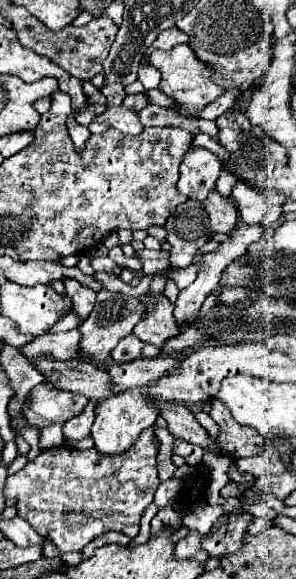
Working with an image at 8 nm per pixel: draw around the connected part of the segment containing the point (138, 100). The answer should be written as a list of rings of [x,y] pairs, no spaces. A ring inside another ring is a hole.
[[[142,92],[142,94],[128,94],[126,98],[124,98],[124,104],[122,106],[128,106],[128,108],[138,108],[138,110],[142,110],[142,108],[146,108],[150,104],[150,100],[148,100],[148,94],[146,92]]]

